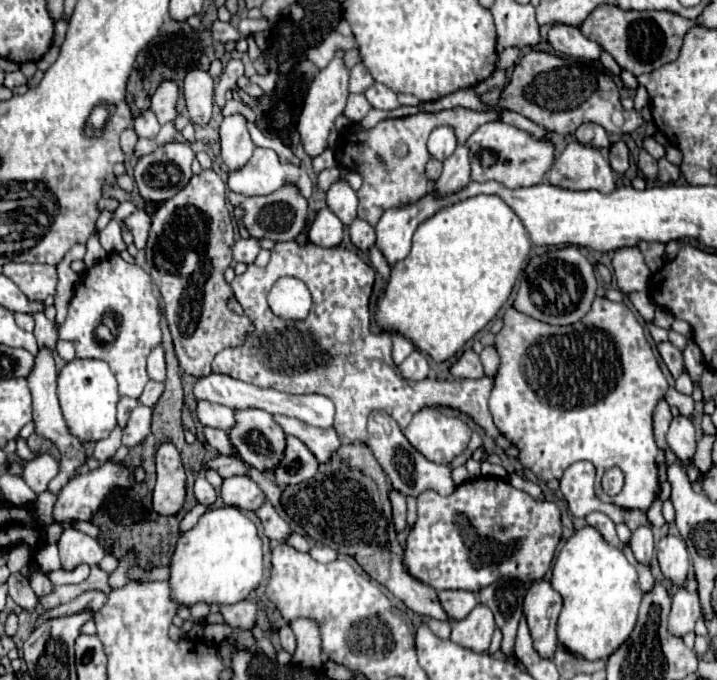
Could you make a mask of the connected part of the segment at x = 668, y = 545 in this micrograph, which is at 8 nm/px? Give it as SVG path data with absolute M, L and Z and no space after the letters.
M678 536L662 538L658 542L658 562L664 578L668 578L676 586L684 586L690 568L690 558L682 538Z

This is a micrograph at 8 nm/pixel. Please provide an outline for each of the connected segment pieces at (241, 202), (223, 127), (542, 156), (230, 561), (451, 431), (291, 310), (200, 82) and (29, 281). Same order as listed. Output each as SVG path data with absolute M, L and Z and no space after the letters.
M284 186L268 196L242 196L236 192L228 194L228 202L234 208L242 208L242 224L250 232L252 238L272 240L272 242L288 242L294 240L306 226L306 200L298 194L294 186Z
M226 116L220 124L220 140L222 140L222 160L228 170L240 170L252 158L254 144L250 140L246 118L244 116Z
M490 122L480 126L468 140L468 150L472 150L472 174L474 182L500 182L506 188L536 186L544 180L546 172L554 162L552 134L538 140L518 128L504 122Z
M224 506L224 508L216 508L216 510L206 510L198 524L184 532L178 538L176 550L172 554L170 560L170 594L172 594L172 602L176 602L178 606L194 606L198 602L206 602L206 604L236 604L240 600L244 600L262 580L262 540L258 538L256 526L252 524L252 520L248 520L238 508L234 506Z
M424 408L414 414L404 436L430 462L450 464L466 450L472 430L466 422L450 418L438 408Z
M292 276L278 278L272 290L268 292L268 304L276 316L302 320L310 312L310 290L308 286Z
M190 70L184 80L184 96L190 122L206 126L214 106L214 80L208 76L208 72Z
M4 264L4 276L10 278L26 298L32 298L34 302L46 300L48 296L56 294L56 284L58 284L58 274L54 266L48 264Z

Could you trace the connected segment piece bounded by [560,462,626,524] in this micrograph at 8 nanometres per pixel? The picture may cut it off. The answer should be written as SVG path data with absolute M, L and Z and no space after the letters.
M576 462L564 472L560 480L560 492L564 494L568 502L568 510L572 512L574 518L586 518L590 512L598 510L598 512L608 514L614 524L624 522L626 510L614 504L600 502L596 498L594 476L596 476L596 468L592 466L592 462Z

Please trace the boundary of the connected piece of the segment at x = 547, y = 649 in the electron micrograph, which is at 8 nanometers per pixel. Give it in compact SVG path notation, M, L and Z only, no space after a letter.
M548 580L534 582L524 598L524 616L532 634L534 650L542 658L552 658L558 648L556 620L562 610L562 596Z

